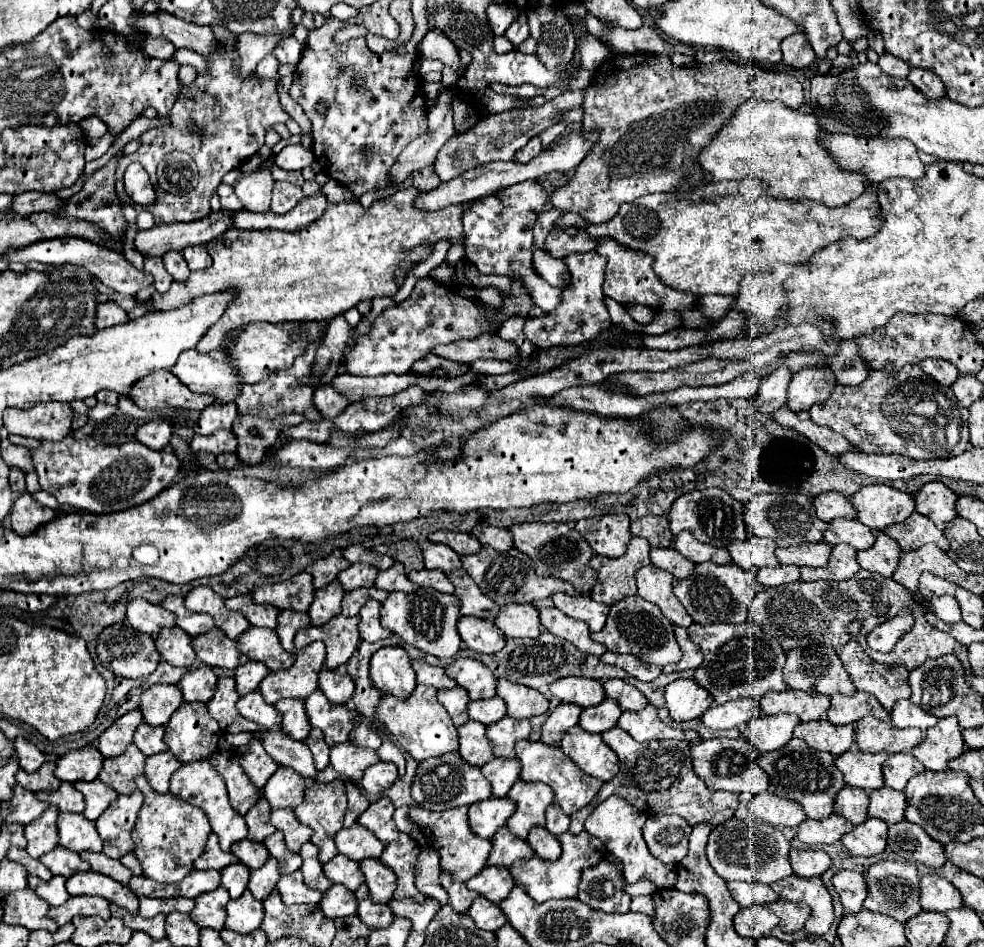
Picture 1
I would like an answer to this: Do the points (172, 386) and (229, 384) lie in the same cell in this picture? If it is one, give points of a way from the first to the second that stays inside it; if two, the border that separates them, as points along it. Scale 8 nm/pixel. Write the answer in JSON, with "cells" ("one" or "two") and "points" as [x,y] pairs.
{"cells":"two","points":[[170,370],[192,393],[212,395],[212,397],[215,397],[215,402]]}

